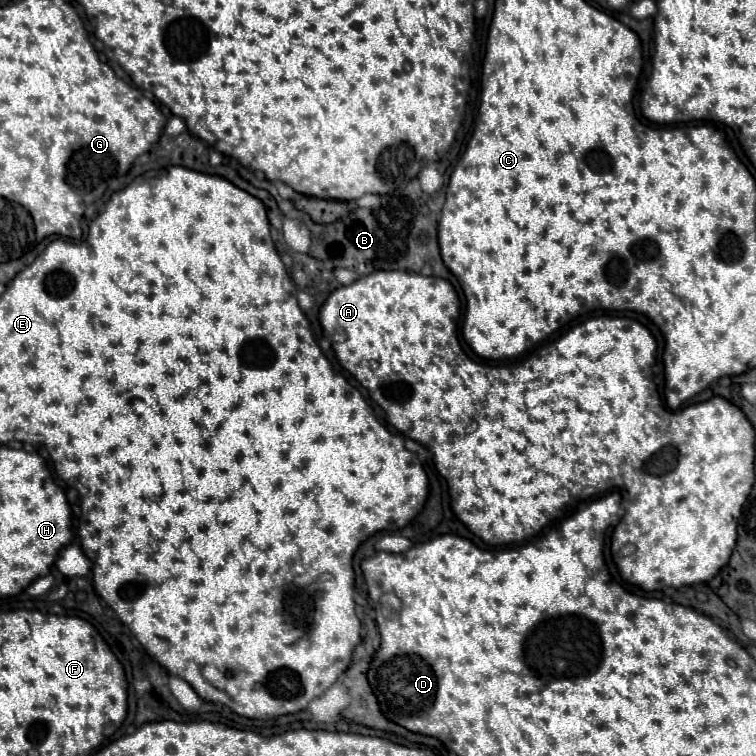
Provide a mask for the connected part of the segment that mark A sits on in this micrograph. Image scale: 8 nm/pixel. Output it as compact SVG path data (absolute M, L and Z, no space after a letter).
M376 271L360 277L352 285L338 287L328 295L320 307L320 325L326 337L332 337L332 349L338 363L368 391L368 397L386 413L386 421L408 439L420 443L434 455L434 465L438 473L448 481L450 507L454 515L486 545L508 545L524 541L538 533L550 521L562 517L568 509L602 493L620 493L626 513L614 527L610 553L616 563L620 577L642 591L660 591L664 587L680 587L710 581L728 561L736 545L736 517L742 513L742 505L754 483L752 459L754 459L754 431L744 413L722 397L690 405L678 413L662 409L658 391L648 377L648 369L654 365L656 339L652 333L634 319L624 317L592 317L554 343L540 343L524 363L520 365L480 365L474 363L466 353L462 353L458 333L460 301L454 287L438 277L422 277L418 273L406 271Z

